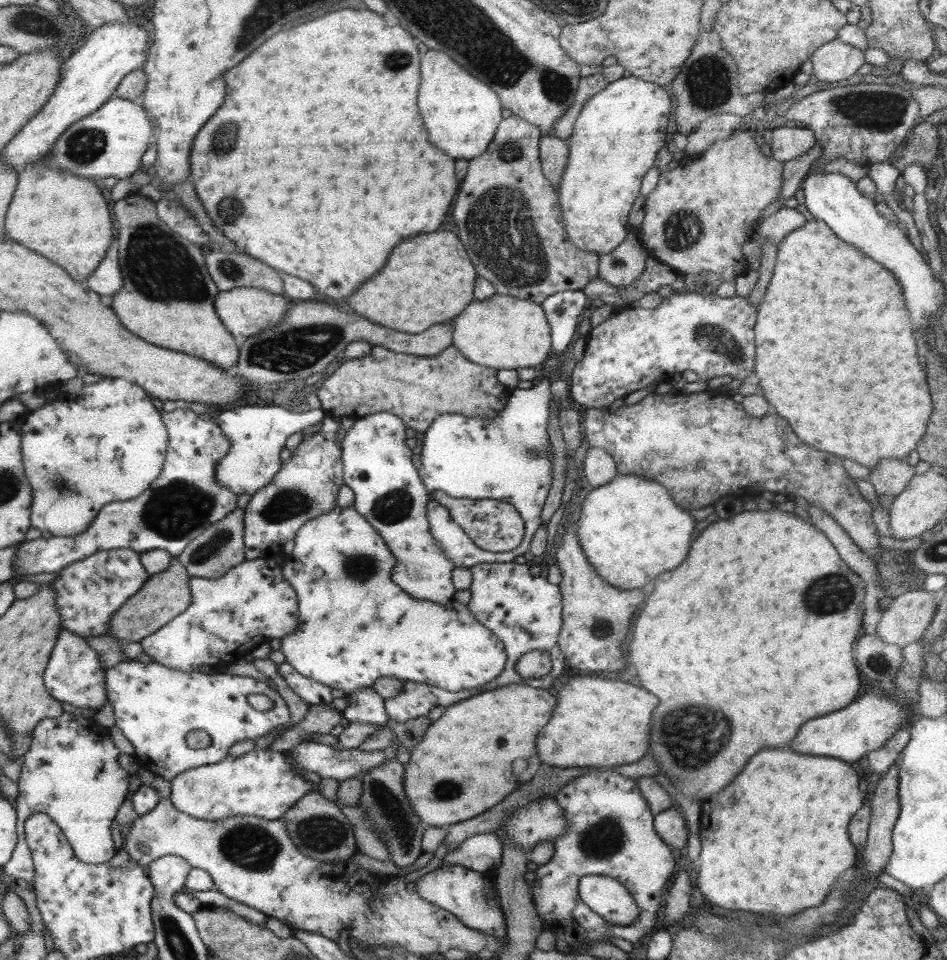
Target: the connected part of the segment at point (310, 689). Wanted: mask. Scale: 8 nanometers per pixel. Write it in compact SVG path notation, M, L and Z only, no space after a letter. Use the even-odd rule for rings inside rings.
M288 662L280 664L278 672L280 676L283 676L287 685L309 705L332 703L332 688L311 678L306 678L294 670L294 667Z

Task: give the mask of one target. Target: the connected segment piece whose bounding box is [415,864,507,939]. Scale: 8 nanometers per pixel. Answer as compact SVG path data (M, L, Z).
M454 864L438 867L434 871L416 879L415 882L415 891L426 902L447 910L466 926L479 930L481 933L498 937L499 939L506 936L505 916L500 911L494 879L486 877L486 874Z

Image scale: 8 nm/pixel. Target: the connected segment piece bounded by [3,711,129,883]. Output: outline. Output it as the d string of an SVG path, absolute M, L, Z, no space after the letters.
M64 711L56 718L43 718L32 731L31 745L23 762L18 783L17 812L17 845L10 860L3 866L4 874L10 880L21 878L32 883L35 866L31 859L31 850L25 841L25 820L34 813L47 814L65 834L67 841L75 852L76 858L88 864L108 862L115 854L114 840L110 824L115 820L119 806L128 796L129 773L120 767L118 755L120 749L110 739L109 729L97 723L91 715L79 715Z

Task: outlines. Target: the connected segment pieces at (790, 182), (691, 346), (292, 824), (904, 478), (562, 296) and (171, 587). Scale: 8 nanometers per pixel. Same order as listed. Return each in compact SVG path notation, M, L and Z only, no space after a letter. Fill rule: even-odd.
M814 143L814 146L808 152L802 154L802 156L783 162L784 179L780 187L781 194L777 200L784 203L786 199L795 194L796 190L800 188L800 182L804 182L808 176L812 162L818 160L823 152L823 146L820 143Z
M698 291L675 292L656 306L646 309L633 305L601 322L580 344L580 350L572 375L568 378L570 403L576 407L609 408L617 398L622 398L635 390L646 388L653 382L669 381L676 372L692 370L703 380L716 376L732 376L744 380L754 370L754 324L756 310L748 297L734 295L722 298L716 294L702 294Z
M318 790L306 794L296 801L296 804L291 806L280 819L285 822L288 836L294 846L307 857L319 861L331 861L351 857L358 851L353 826L336 802L327 800Z
M882 459L871 469L869 481L879 495L896 497L914 475L914 467L905 460Z
M563 290L547 296L541 306L551 326L551 355L560 355L570 342L578 341L578 317L582 315L589 298L581 290Z
M174 557L172 564L168 565L166 570L150 575L142 589L116 610L109 622L107 634L123 642L139 642L149 634L154 634L161 626L168 624L190 606L192 602L190 578L188 571Z

